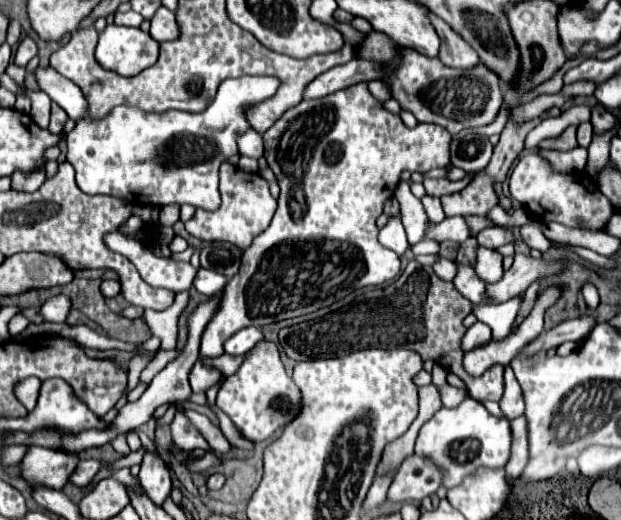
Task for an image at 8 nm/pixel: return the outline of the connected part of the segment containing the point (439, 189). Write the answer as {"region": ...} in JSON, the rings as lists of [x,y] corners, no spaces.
{"region":[[[469,172],[463,180],[459,182],[451,182],[445,178],[423,178],[423,186],[427,190],[427,194],[431,196],[443,196],[443,194],[451,194],[451,192],[459,192],[461,188],[465,188],[469,182],[473,180],[473,174]]]}

